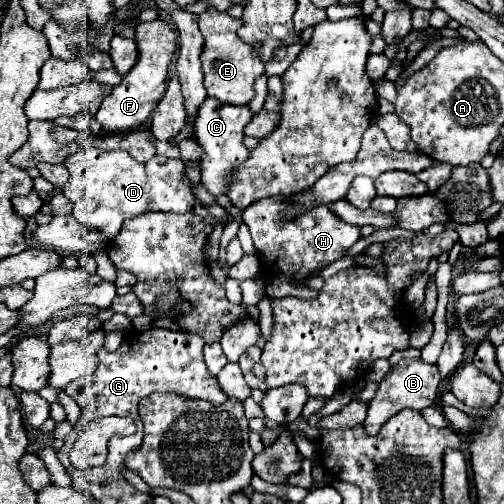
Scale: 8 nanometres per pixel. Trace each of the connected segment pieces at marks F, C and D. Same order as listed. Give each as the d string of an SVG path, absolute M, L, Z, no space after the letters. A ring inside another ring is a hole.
M162 20L140 22L136 26L136 44L138 44L138 62L114 88L114 92L100 104L96 120L102 124L104 132L130 132L140 128L158 106L160 98L168 86L168 68L176 50L176 34L170 24Z
M206 98L198 108L194 134L196 134L198 144L204 150L204 154L202 154L202 184L212 196L224 196L228 192L228 182L234 180L236 166L244 164L250 156L250 150L242 142L242 138L244 138L242 130L250 118L252 118L250 108L246 108L246 106L234 108L230 104L220 104L218 100L212 100L212 98Z
M82 148L68 156L64 166L70 172L68 182L60 192L74 204L72 216L82 224L98 230L108 240L116 236L122 222L146 212L190 212L194 206L192 188L184 182L184 162L166 156L154 156L140 164L124 150L104 152L98 148Z

